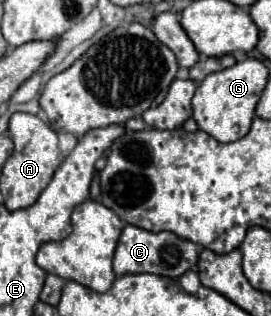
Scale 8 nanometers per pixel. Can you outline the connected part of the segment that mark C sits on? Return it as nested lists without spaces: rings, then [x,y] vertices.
[[[126,225],[118,239],[118,247],[114,253],[114,273],[118,277],[122,277],[126,273],[156,273],[156,275],[164,275],[164,277],[180,277],[182,273],[196,267],[198,255],[200,255],[200,251],[192,241],[180,239],[178,235],[174,235],[170,231],[152,233],[152,231],[140,229],[136,225]]]

